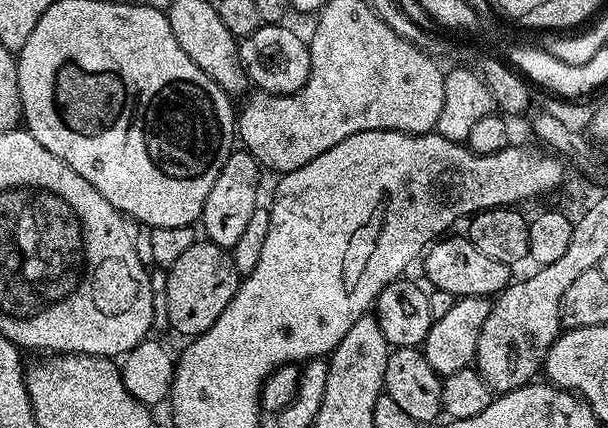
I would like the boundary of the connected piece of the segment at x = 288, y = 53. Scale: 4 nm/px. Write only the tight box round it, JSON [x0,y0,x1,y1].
[238,23,312,97]

